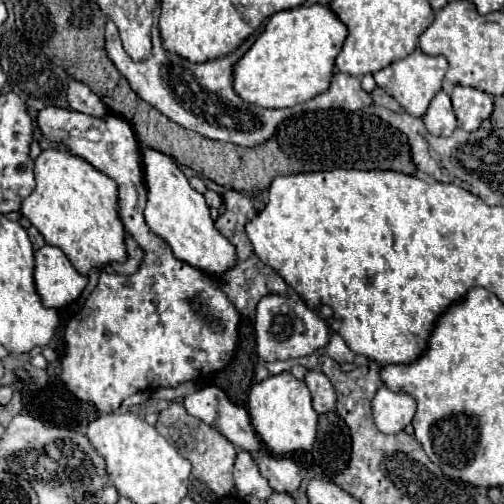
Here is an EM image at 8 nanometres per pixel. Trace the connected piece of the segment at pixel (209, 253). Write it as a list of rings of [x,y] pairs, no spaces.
[[[150,148],[144,150],[144,180],[148,188],[148,202],[144,208],[146,224],[152,232],[168,242],[178,260],[210,276],[224,276],[238,264],[236,248],[214,228],[204,196],[190,188],[186,176],[170,156]]]

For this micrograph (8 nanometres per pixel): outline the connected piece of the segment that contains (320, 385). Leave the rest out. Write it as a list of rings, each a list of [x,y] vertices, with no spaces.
[[[310,370],[306,374],[306,380],[304,382],[310,388],[312,404],[314,404],[314,410],[318,414],[324,414],[324,412],[334,410],[334,406],[336,406],[336,392],[334,392],[334,386],[330,384],[330,380],[322,372]]]

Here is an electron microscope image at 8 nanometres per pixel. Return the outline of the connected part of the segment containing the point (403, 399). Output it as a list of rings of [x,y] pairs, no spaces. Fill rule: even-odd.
[[[382,386],[372,400],[374,424],[384,434],[398,434],[416,414],[416,402],[406,392],[394,392]]]

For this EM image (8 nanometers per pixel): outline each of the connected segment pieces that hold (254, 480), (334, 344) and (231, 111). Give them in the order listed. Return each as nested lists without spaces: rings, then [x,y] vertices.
[[[240,450],[236,464],[234,464],[234,484],[240,496],[256,496],[258,500],[270,500],[274,488],[268,484],[266,478],[260,476],[258,466],[254,464],[248,450]]]
[[[332,332],[330,342],[328,342],[328,346],[324,348],[324,354],[330,356],[332,360],[336,360],[338,364],[344,364],[344,362],[350,362],[350,364],[352,364],[352,362],[356,360],[356,354],[346,346],[346,342],[342,340],[342,336],[336,334],[336,332]]]
[[[108,20],[106,22],[106,52],[108,52],[108,58],[114,62],[114,66],[118,68],[118,72],[128,80],[130,88],[144,102],[148,102],[150,106],[158,108],[164,116],[168,116],[172,122],[176,122],[176,124],[180,124],[180,126],[184,126],[184,128],[188,128],[200,136],[206,136],[210,140],[232,142],[238,146],[256,146],[256,144],[266,142],[274,134],[278,122],[282,122],[286,116],[290,116],[288,114],[290,108],[266,110],[266,108],[244,102],[232,90],[230,68],[234,66],[234,60],[238,60],[238,56],[242,56],[244,52],[250,49],[256,38],[263,32],[265,25],[266,22],[251,34],[238,50],[230,52],[228,56],[208,60],[202,64],[194,64],[190,60],[184,60],[184,58],[168,52],[162,46],[157,20],[151,31],[152,54],[150,54],[150,58],[146,58],[142,62],[134,62],[124,52],[116,26]]]

